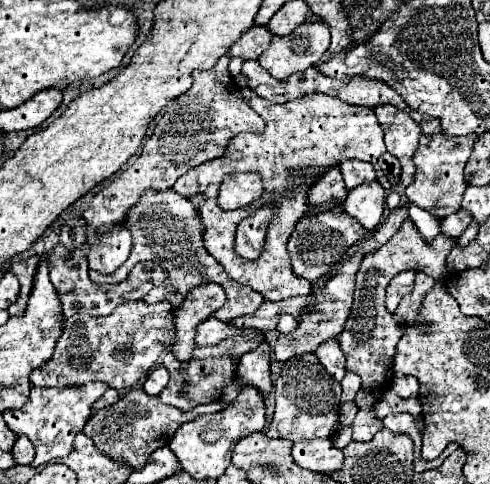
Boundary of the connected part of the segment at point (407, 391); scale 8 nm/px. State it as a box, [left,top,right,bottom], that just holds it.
[391,376,419,398]

